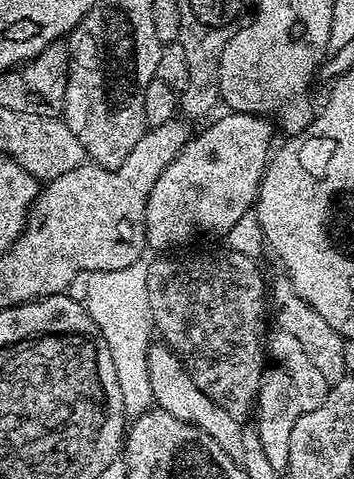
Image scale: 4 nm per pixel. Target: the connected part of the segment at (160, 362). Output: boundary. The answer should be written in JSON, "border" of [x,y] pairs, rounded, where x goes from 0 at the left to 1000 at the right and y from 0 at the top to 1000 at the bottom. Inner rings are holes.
{"border":[[[458,712],[438,714],[418,737],[418,787],[429,793],[438,843],[455,856],[486,862],[492,871],[508,871],[508,879],[554,887],[576,904],[588,904],[588,912],[607,916],[636,937],[638,948],[667,962],[681,960],[689,946],[686,885],[633,854],[621,854],[621,846],[599,837],[599,829],[559,814],[531,768],[514,760],[492,731]]]}

